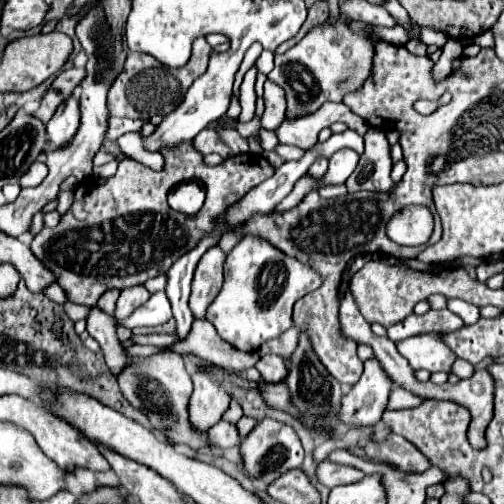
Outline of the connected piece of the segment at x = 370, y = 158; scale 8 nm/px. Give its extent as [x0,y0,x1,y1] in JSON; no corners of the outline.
[346,128,394,192]

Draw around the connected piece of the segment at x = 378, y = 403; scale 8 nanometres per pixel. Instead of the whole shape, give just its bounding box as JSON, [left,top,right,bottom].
[340,358,390,426]

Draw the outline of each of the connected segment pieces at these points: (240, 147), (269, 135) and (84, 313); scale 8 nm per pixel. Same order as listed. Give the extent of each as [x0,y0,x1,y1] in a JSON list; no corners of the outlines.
[[218,128,250,154],[259,127,279,151],[64,302,90,321]]

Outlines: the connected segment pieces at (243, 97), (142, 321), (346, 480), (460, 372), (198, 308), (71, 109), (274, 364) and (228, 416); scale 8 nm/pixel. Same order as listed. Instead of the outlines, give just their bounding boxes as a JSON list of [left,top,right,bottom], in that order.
[[240,66,256,122],[116,292,172,330],[318,460,364,488],[452,360,474,378],[190,246,226,318],[46,96,80,148],[256,354,288,382],[224,398,242,422]]

